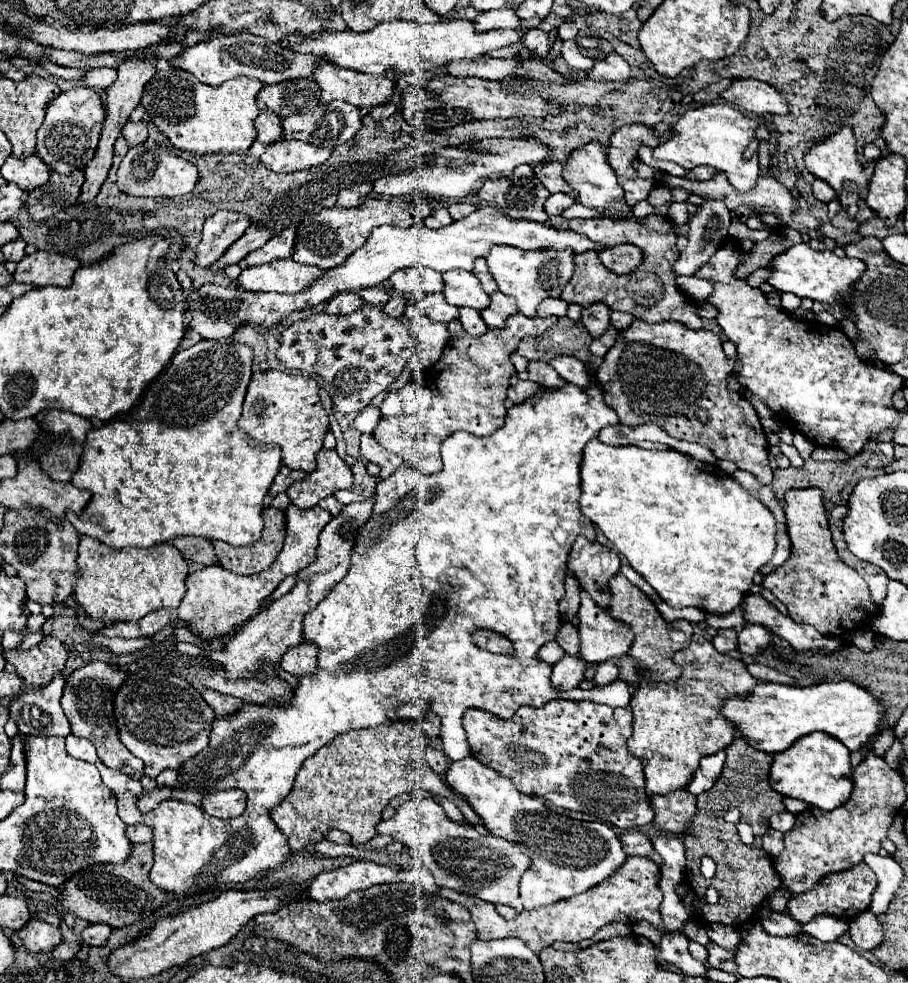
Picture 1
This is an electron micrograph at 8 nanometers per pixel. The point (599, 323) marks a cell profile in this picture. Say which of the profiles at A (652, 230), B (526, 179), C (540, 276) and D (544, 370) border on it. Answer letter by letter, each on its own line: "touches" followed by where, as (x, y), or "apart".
A: touches (598, 302)
B: apart
C: apart
D: apart

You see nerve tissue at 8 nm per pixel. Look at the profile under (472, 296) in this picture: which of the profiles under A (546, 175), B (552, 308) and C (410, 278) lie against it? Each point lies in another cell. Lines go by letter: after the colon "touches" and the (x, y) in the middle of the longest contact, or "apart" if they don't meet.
A: apart
B: apart
C: touches (442, 282)

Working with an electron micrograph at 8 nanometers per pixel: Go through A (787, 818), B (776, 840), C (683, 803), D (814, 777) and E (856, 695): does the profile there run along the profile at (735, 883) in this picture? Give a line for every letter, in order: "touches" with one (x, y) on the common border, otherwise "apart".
A: touches (774, 814)
B: touches (763, 847)
C: touches (693, 818)
D: touches (769, 779)
E: touches (752, 745)

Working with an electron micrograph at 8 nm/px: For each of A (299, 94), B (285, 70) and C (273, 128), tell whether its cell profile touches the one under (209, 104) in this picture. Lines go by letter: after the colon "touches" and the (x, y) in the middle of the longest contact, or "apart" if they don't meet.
A: touches (256, 98)
B: touches (218, 84)
C: touches (254, 123)

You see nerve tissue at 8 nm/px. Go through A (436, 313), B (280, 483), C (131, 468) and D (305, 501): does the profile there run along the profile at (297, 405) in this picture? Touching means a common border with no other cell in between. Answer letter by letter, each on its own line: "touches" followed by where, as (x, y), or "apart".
A: apart
B: touches (294, 468)
C: touches (249, 434)
D: touches (316, 462)

